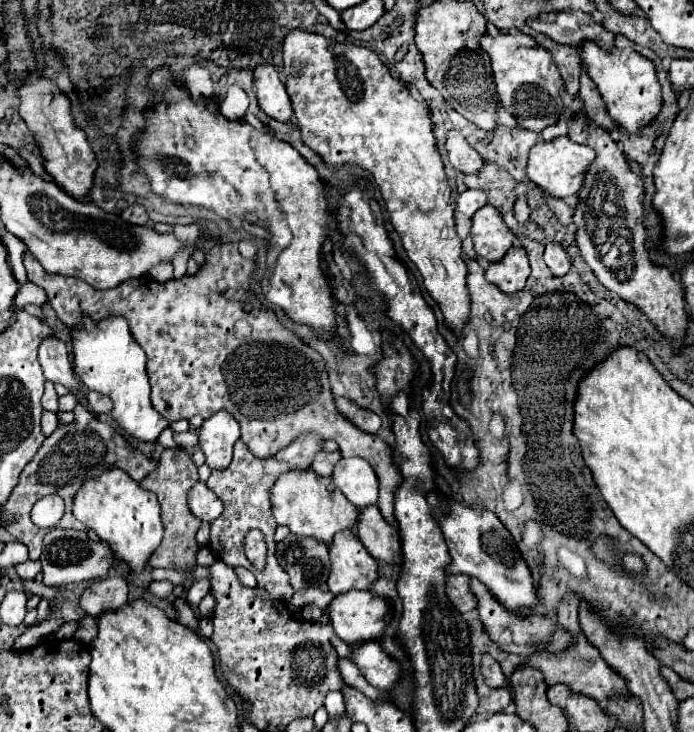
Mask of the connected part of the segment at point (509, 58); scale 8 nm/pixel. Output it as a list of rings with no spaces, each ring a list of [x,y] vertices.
[[[500,32],[496,38],[486,34],[480,40],[480,46],[482,50],[488,52],[492,60],[494,84],[502,106],[506,108],[506,112],[518,118],[518,124],[522,128],[528,128],[532,132],[542,132],[546,126],[552,126],[562,118],[564,104],[560,98],[560,88],[564,82],[548,50],[538,46],[532,36],[522,32],[516,34]]]

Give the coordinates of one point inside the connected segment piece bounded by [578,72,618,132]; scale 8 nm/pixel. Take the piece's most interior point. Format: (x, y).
(594, 107)

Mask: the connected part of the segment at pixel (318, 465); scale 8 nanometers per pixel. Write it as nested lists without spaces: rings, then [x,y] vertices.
[[[336,450],[336,452],[322,452],[322,454],[318,454],[318,456],[314,458],[312,470],[314,470],[316,474],[330,476],[332,470],[334,470],[334,466],[336,466],[336,462],[338,462],[340,458],[342,458],[340,450]]]

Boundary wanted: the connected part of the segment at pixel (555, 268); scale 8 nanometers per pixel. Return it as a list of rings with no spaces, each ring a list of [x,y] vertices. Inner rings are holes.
[[[548,242],[546,250],[544,250],[544,260],[548,264],[548,268],[552,270],[552,274],[556,276],[564,276],[570,270],[570,258],[566,254],[566,250],[558,244],[558,242]]]

